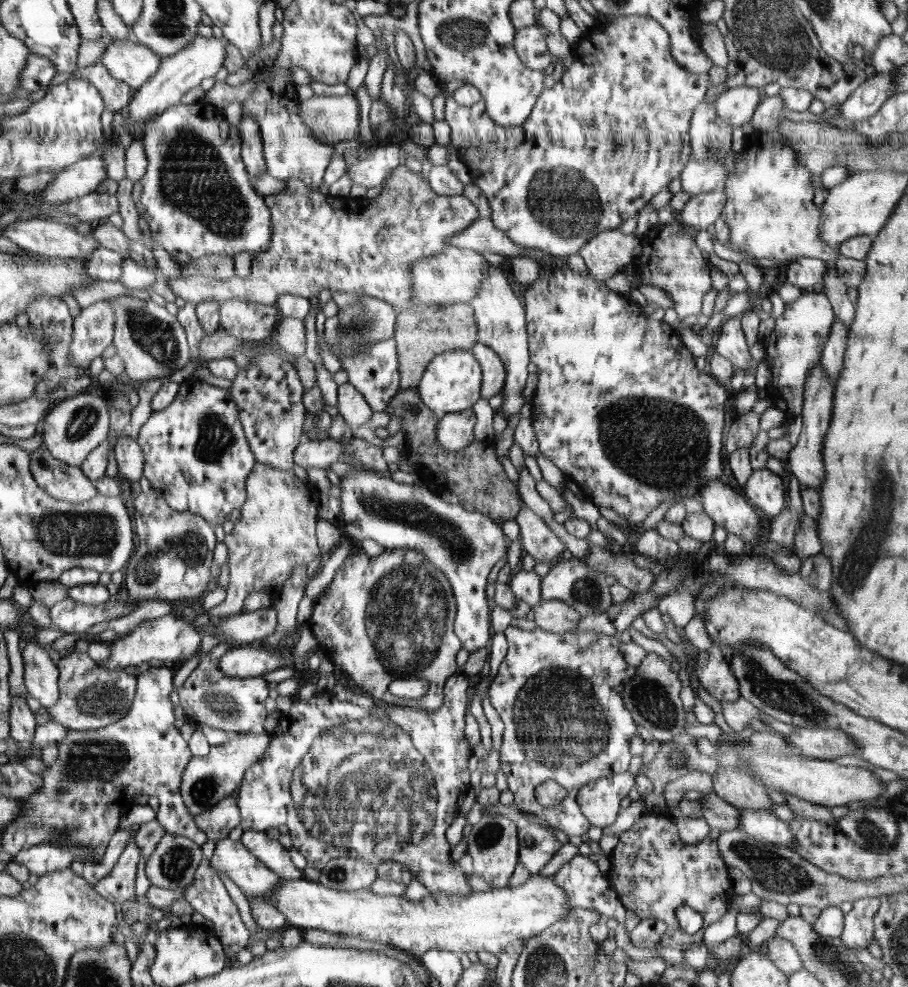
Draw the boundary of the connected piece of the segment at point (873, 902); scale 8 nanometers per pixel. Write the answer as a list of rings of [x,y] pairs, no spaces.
[[[880,898],[858,899],[853,908],[845,914],[845,926],[841,936],[842,943],[850,948],[868,948],[873,940],[874,915],[880,912]]]

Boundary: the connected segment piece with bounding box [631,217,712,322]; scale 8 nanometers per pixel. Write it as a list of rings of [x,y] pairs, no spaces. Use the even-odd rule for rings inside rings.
[[[673,217],[670,223],[658,223],[643,237],[643,242],[643,251],[631,262],[636,274],[636,284],[631,288],[655,286],[667,292],[680,321],[688,322],[701,316],[704,294],[711,289],[712,272],[696,244],[694,232]]]

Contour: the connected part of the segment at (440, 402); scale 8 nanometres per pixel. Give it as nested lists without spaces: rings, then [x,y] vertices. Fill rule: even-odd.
[[[452,350],[444,352],[428,364],[423,380],[416,391],[423,403],[439,417],[446,413],[466,411],[482,398],[483,370],[478,358],[470,351]]]

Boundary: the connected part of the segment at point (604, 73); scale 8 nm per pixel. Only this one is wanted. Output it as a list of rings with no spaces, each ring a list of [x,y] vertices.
[[[632,15],[608,17],[607,24],[595,22],[589,34],[582,42],[574,44],[572,48],[574,62],[563,73],[563,77],[552,86],[545,88],[535,103],[529,117],[515,127],[503,127],[492,120],[488,113],[487,102],[481,98],[473,106],[459,106],[449,93],[446,99],[445,120],[451,128],[450,146],[456,148],[463,158],[465,166],[469,169],[474,182],[489,200],[492,209],[491,221],[495,227],[509,236],[520,247],[549,252],[552,256],[569,256],[579,252],[593,236],[600,232],[616,229],[628,218],[636,216],[639,210],[646,206],[652,196],[656,196],[662,188],[666,188],[681,175],[687,162],[692,160],[690,134],[690,121],[693,118],[694,109],[702,103],[706,90],[708,90],[710,76],[692,74],[679,67],[673,58],[670,48],[669,34],[664,27],[653,18]]]

